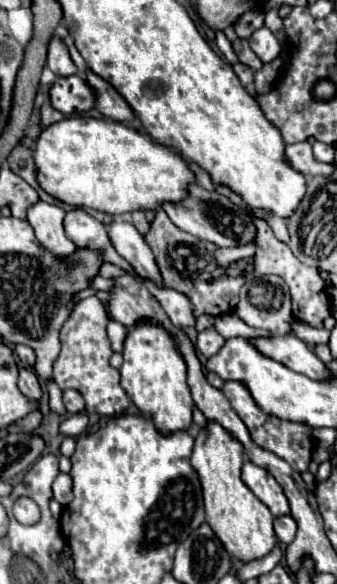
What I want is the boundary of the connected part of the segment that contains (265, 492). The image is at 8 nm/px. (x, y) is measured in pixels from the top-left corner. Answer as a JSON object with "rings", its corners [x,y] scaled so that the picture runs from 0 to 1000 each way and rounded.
{"rings":[[[727,789],[721,793],[721,824],[798,868],[798,875],[816,885],[858,878],[852,851],[846,851],[834,830],[816,824],[816,817],[798,807],[786,807],[780,800],[763,800],[745,789]]]}

